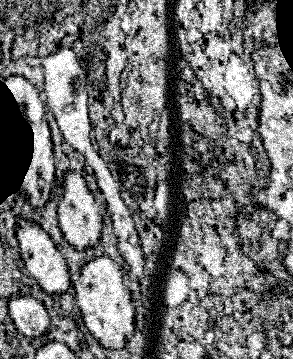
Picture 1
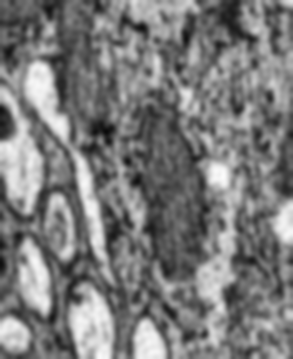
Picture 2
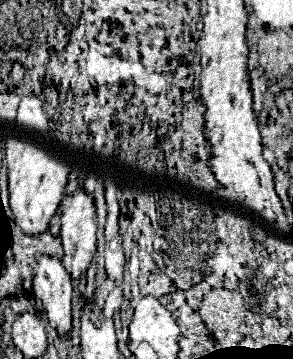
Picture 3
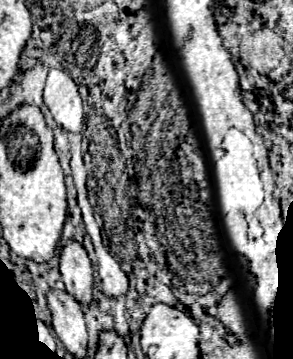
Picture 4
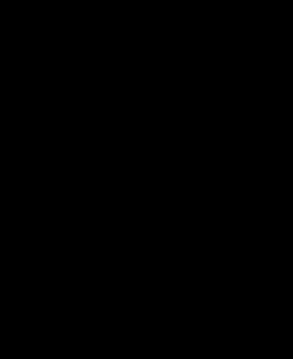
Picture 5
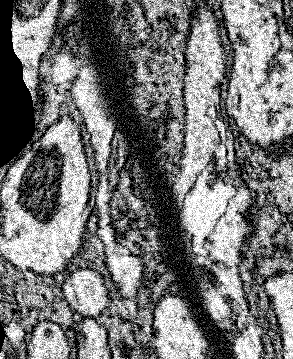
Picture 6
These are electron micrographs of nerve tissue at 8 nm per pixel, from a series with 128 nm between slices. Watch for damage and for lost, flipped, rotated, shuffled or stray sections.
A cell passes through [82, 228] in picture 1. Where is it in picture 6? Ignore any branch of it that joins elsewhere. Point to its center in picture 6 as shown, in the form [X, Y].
[85, 290]

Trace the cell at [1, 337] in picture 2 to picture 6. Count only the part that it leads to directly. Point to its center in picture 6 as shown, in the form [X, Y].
[48, 349]

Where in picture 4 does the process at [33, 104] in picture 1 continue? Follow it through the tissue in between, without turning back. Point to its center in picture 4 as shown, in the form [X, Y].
[33, 207]

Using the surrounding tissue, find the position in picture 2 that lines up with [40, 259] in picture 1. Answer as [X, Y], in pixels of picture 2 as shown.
[22, 245]

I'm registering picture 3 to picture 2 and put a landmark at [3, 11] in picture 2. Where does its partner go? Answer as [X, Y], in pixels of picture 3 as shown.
[6, 39]

